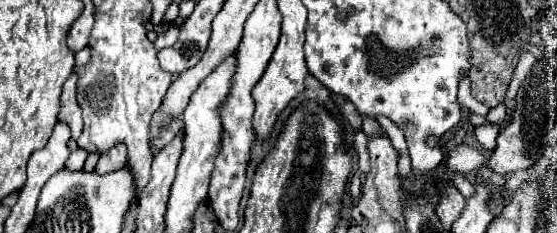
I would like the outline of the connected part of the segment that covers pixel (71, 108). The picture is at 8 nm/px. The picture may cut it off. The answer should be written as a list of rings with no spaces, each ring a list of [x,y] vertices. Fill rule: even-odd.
[[[71,75],[63,85],[58,119],[69,125],[69,129],[71,129],[71,137],[75,140],[80,137],[83,130],[82,111],[77,103],[76,93],[77,75]]]

